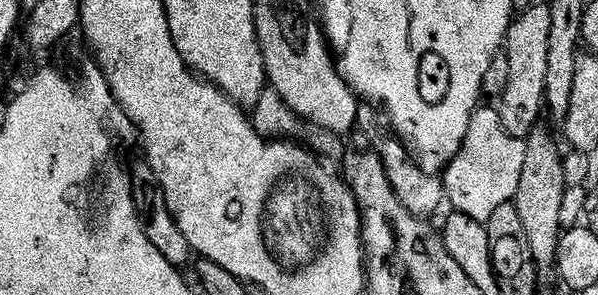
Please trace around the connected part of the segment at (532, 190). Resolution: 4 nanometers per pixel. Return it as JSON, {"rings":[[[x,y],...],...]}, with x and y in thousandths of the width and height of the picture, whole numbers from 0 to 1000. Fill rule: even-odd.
{"rings":[[[898,431],[880,468],[880,556],[873,563],[873,620],[866,620],[860,692],[866,729],[873,729],[873,769],[880,769],[883,844],[905,915],[921,915],[930,895],[930,854],[940,800],[936,732],[945,637],[940,505],[930,495],[928,471],[910,431]]]}

